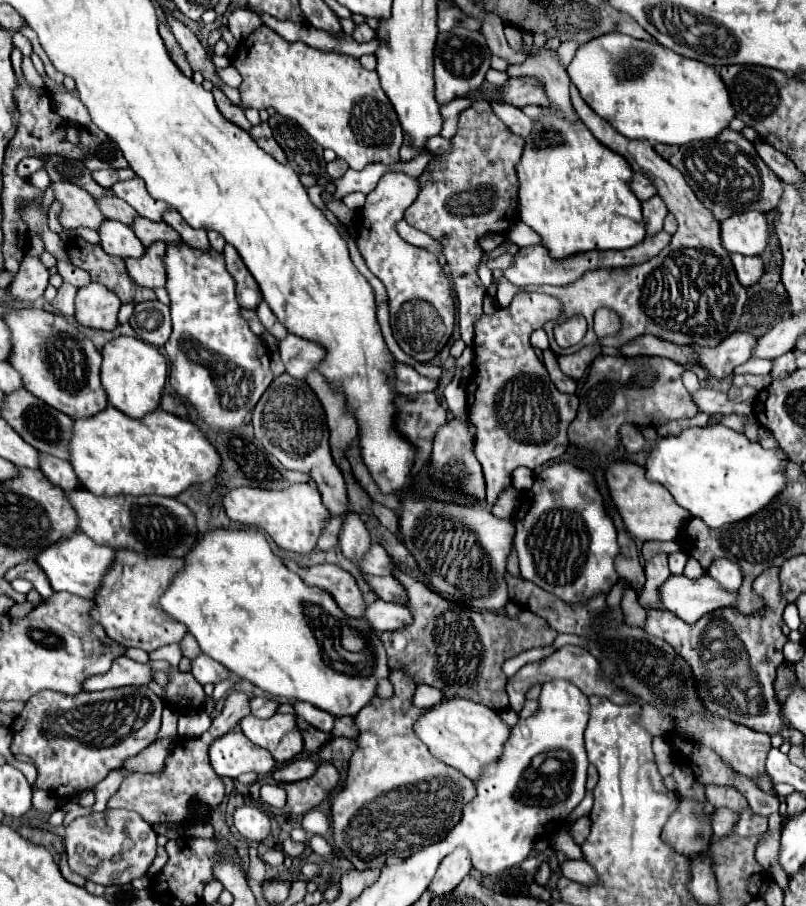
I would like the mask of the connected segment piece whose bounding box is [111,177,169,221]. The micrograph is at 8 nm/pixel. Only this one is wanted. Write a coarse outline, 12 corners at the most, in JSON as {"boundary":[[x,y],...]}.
{"boundary":[[143,179],[117,181],[113,193],[141,217],[161,221],[167,203],[155,201]]}

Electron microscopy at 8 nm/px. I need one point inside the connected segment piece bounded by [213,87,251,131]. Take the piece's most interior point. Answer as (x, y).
(235, 114)

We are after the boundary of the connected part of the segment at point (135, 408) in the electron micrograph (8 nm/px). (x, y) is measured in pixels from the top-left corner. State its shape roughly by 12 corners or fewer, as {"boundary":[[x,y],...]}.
{"boundary":[[121,335],[105,343],[101,383],[133,419],[159,407],[167,361]]}

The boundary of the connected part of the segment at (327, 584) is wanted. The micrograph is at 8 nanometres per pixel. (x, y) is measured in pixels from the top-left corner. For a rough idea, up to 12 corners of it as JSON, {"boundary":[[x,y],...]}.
{"boundary":[[335,565],[285,567],[327,591],[349,617],[363,615],[355,579]]}

